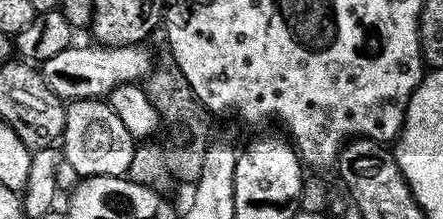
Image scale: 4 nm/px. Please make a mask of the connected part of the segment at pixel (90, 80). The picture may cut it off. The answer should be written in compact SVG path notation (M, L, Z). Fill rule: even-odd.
M71 44L66 50L57 52L56 56L41 63L40 73L44 84L63 100L76 98L105 99L113 92L115 86L126 82L137 83L145 79L152 69L152 54L142 44L133 46L78 46Z

